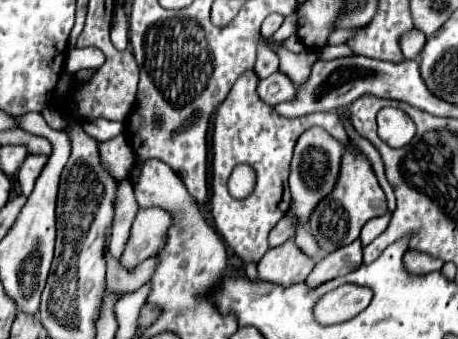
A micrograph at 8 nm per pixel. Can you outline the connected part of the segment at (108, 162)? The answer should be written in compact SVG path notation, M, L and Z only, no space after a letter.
M123 133L109 141L99 143L99 155L105 171L115 179L127 179L129 167L134 161L133 152L127 137Z

